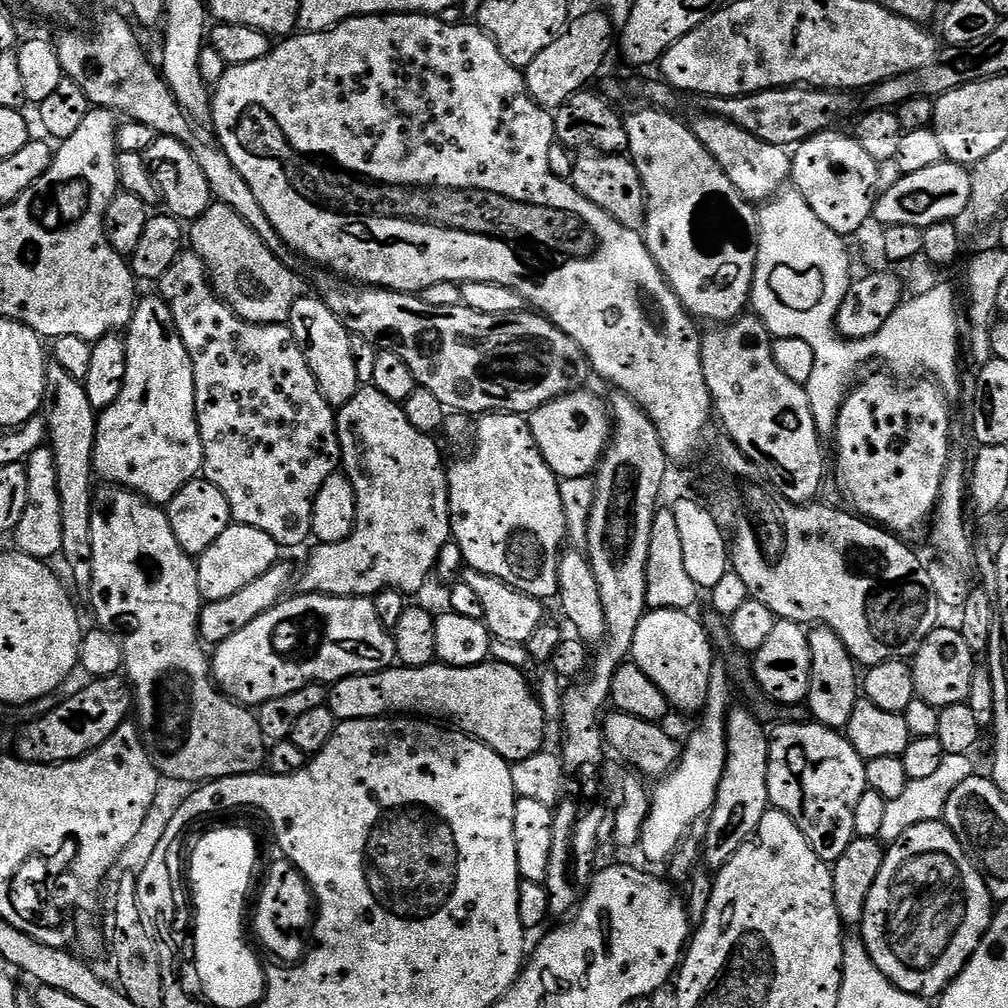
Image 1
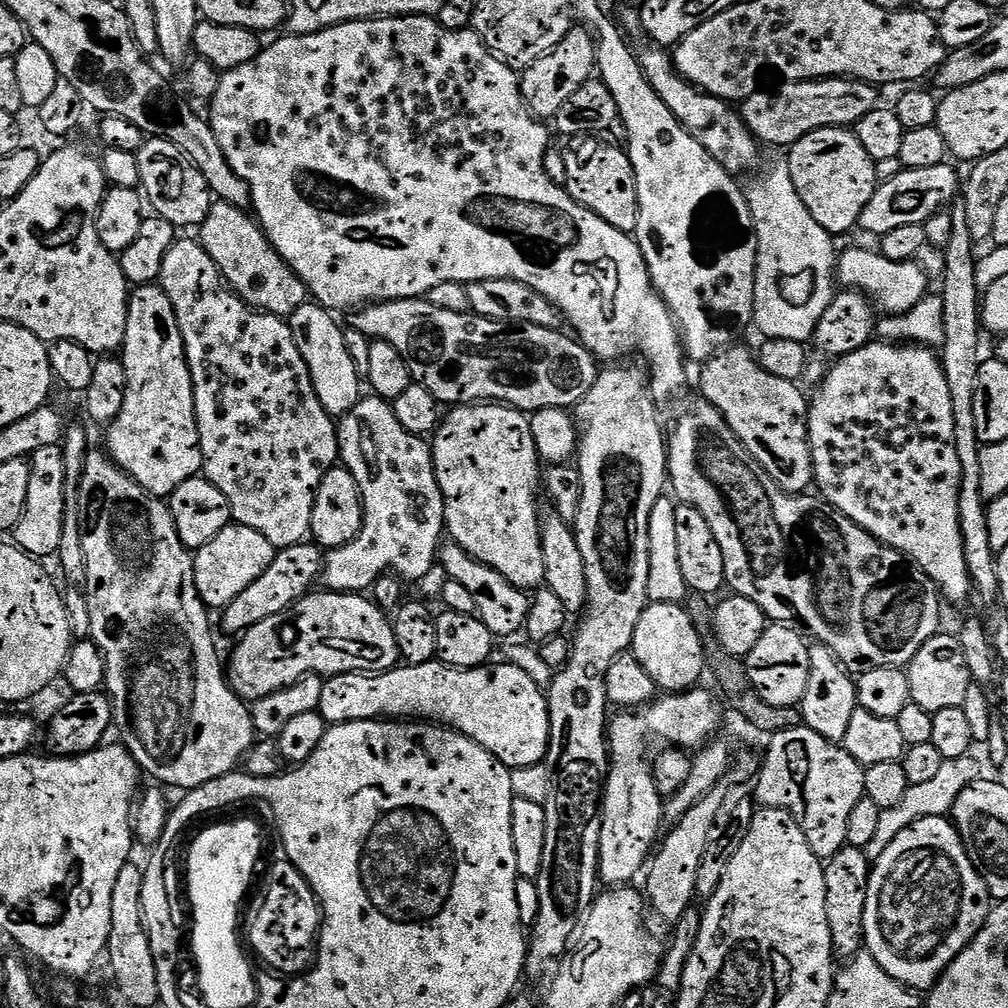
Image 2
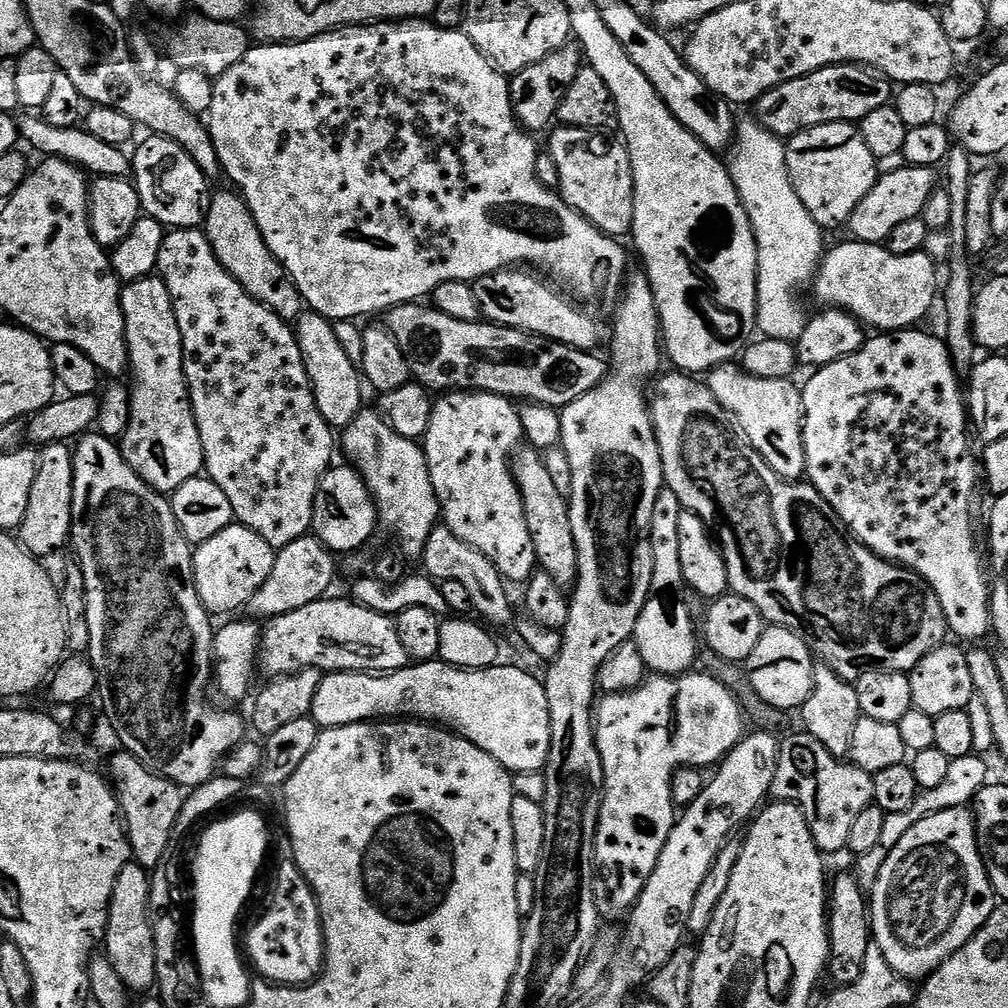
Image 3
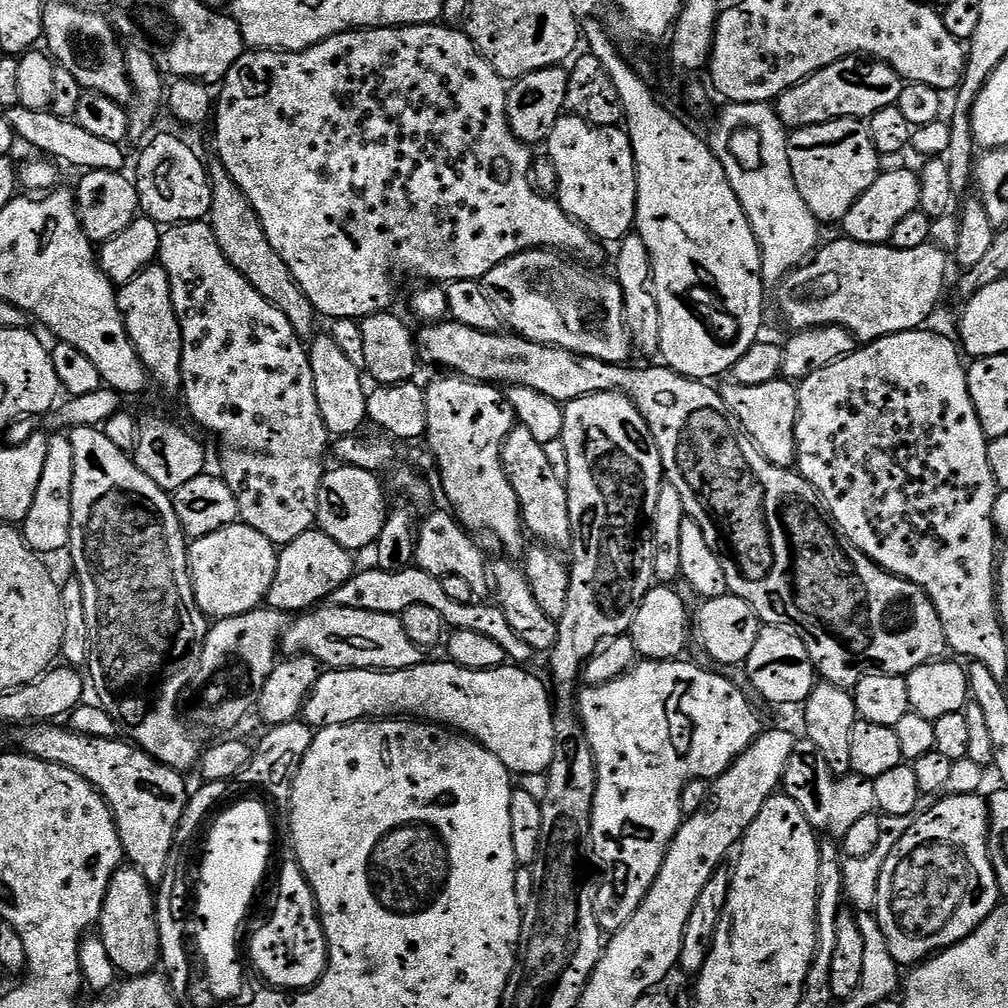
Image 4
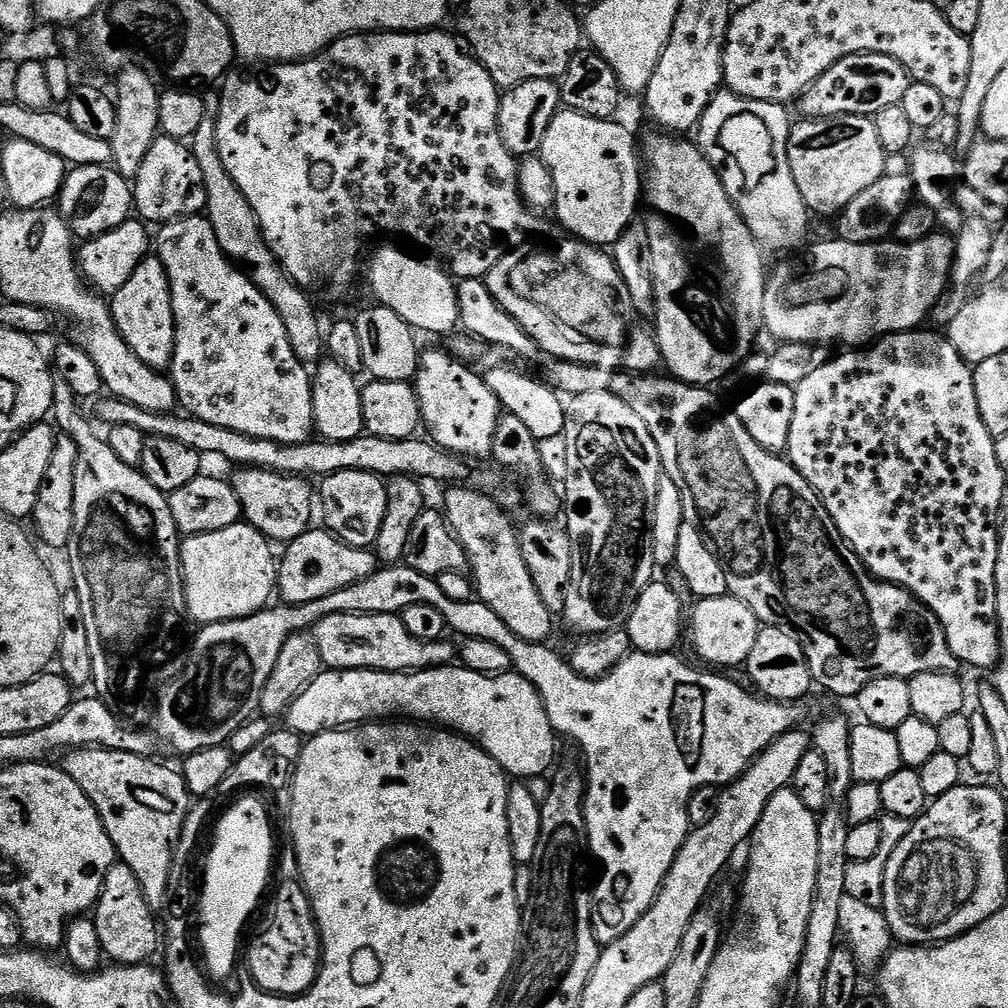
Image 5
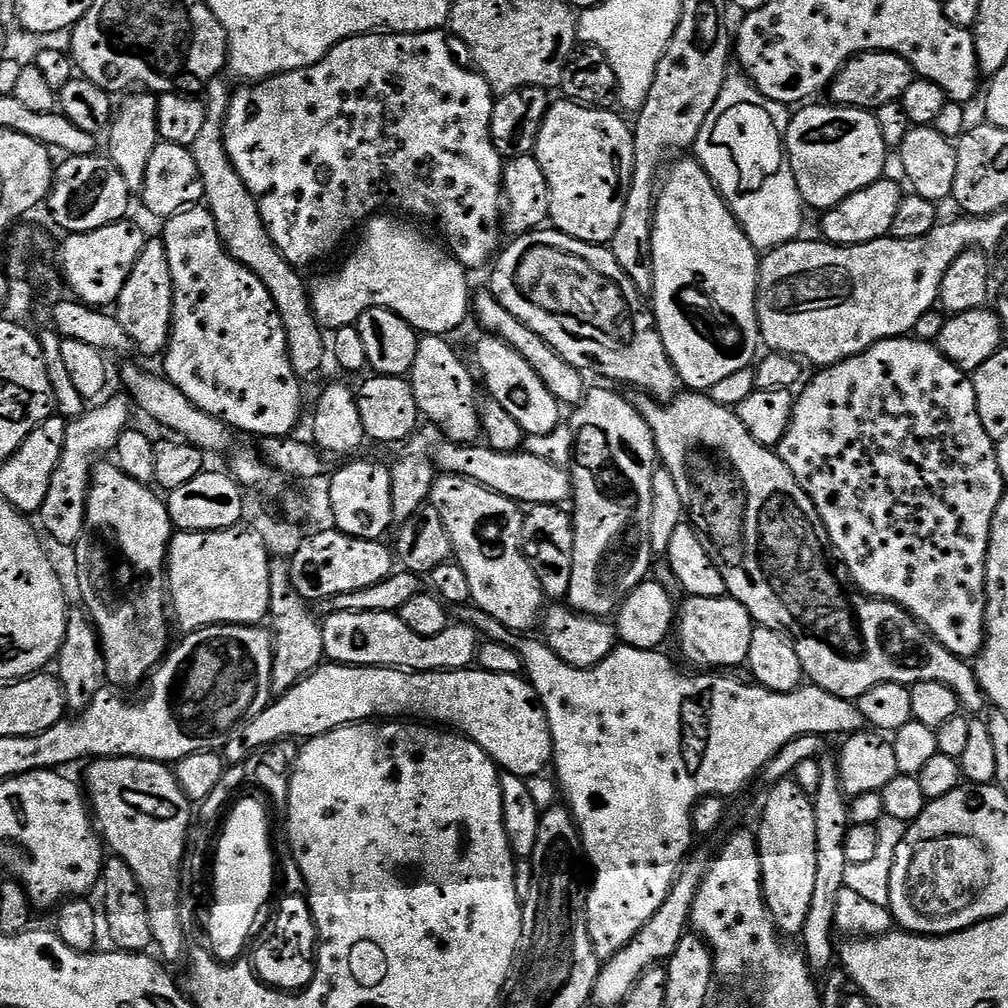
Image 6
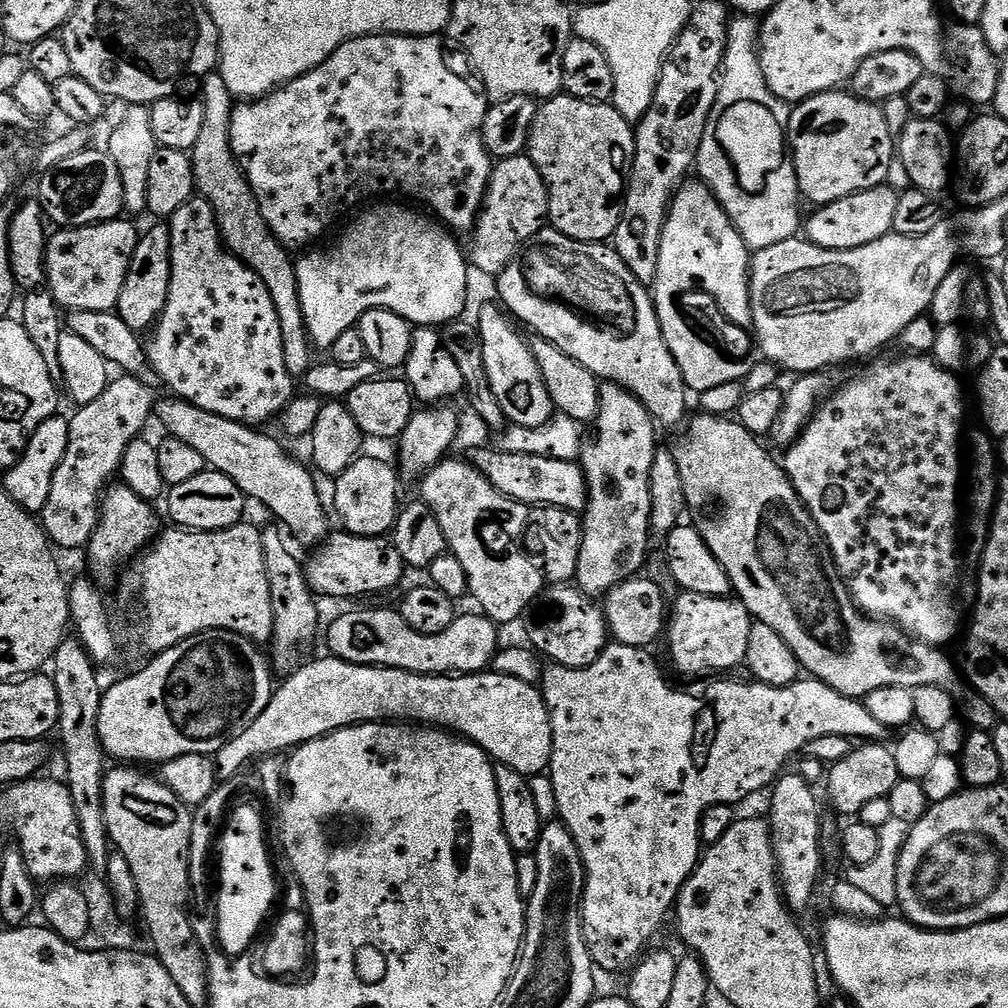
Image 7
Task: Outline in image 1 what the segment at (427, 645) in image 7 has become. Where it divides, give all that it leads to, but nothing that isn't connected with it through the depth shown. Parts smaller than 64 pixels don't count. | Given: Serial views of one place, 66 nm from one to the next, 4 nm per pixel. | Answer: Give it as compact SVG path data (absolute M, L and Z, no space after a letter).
M296 594L293 600L281 600L266 610L266 614L258 614L250 626L226 638L226 642L215 645L210 663L216 687L229 700L235 700L241 706L259 706L274 698L294 694L294 690L302 690L302 686L307 684L331 686L347 676L383 672L385 668L393 667L397 658L391 631L378 618L378 610L374 610L371 599L362 596Z

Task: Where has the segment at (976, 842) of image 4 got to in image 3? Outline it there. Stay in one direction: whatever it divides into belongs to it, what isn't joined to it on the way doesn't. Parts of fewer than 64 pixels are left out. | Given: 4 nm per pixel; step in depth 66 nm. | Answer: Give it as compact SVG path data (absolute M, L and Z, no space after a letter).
M967 807L942 810L940 813L932 813L928 817L922 818L916 825L911 826L910 830L902 835L901 841L890 850L885 864L881 867L881 872L877 874L876 884L870 889L871 939L880 947L886 962L890 962L890 966L897 974L909 982L920 982L936 971L938 966L942 966L942 962L950 959L955 952L962 950L962 946L966 946L966 942L970 942L970 938L974 938L976 931L988 921L990 914L997 906L997 894L992 888L990 878L986 874L986 866L982 862L978 850L976 821L973 813Z

